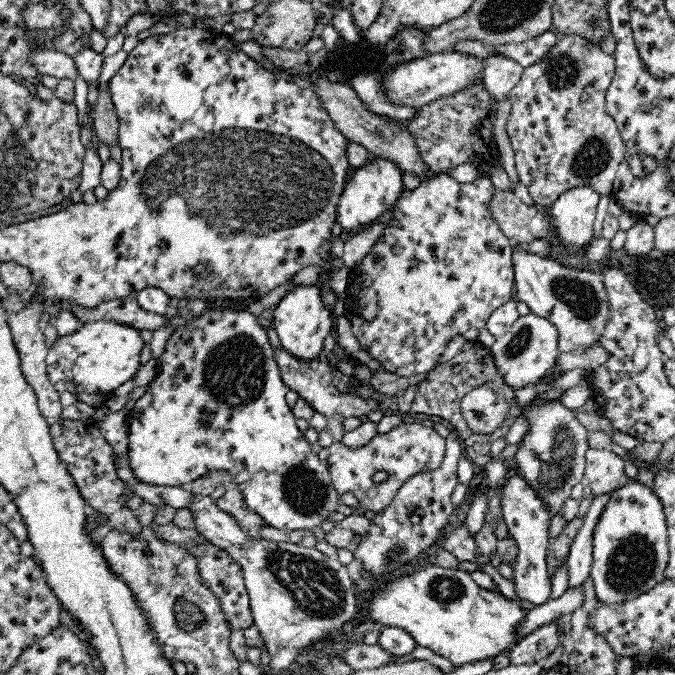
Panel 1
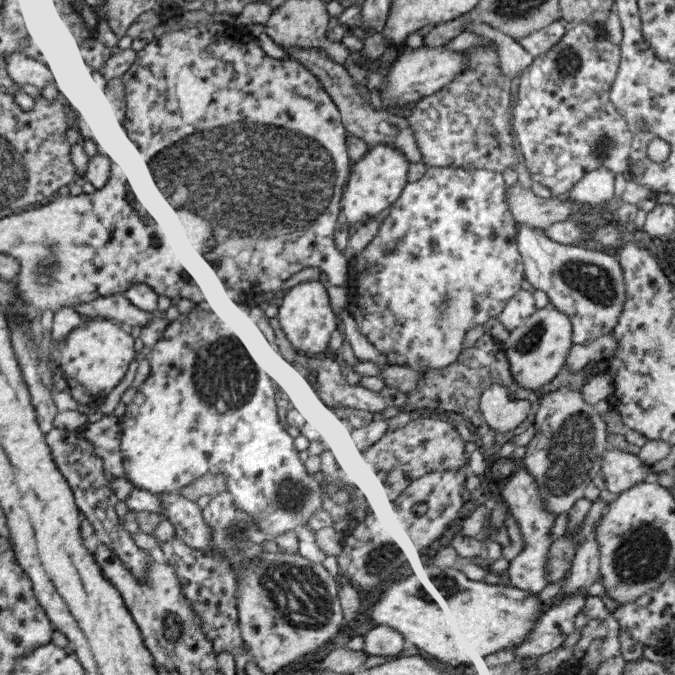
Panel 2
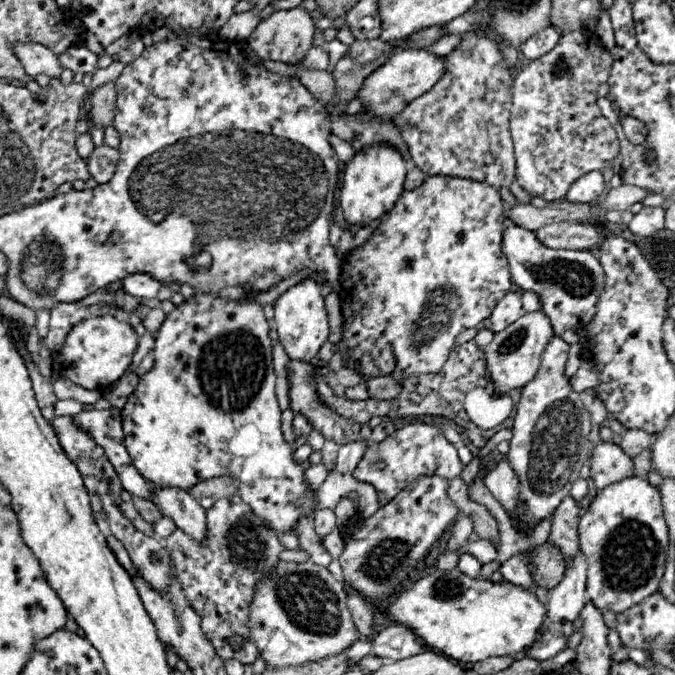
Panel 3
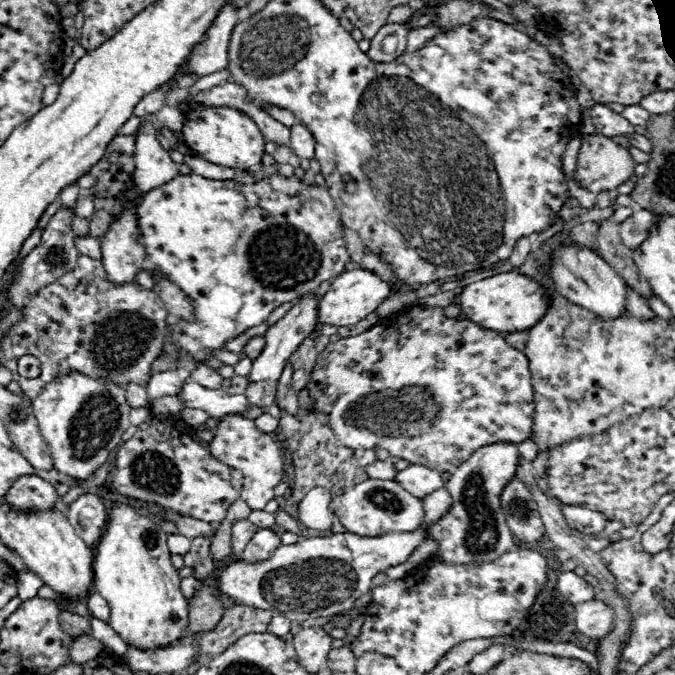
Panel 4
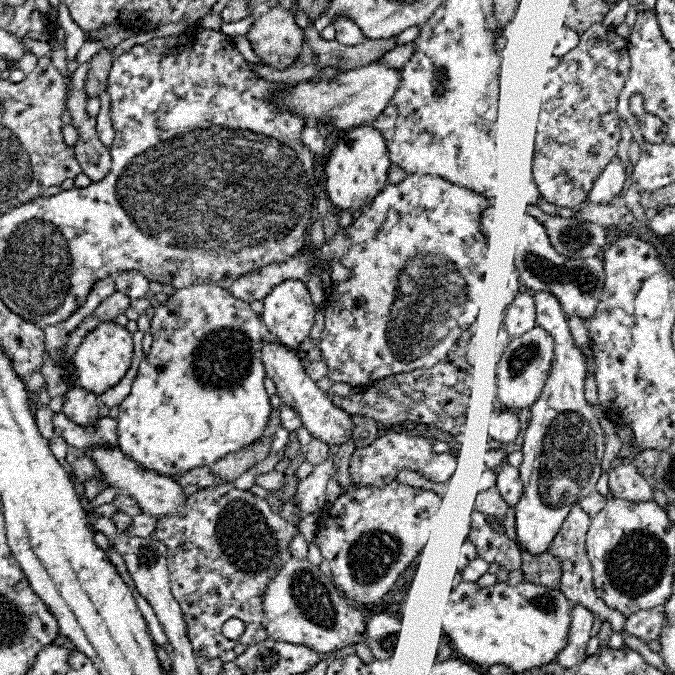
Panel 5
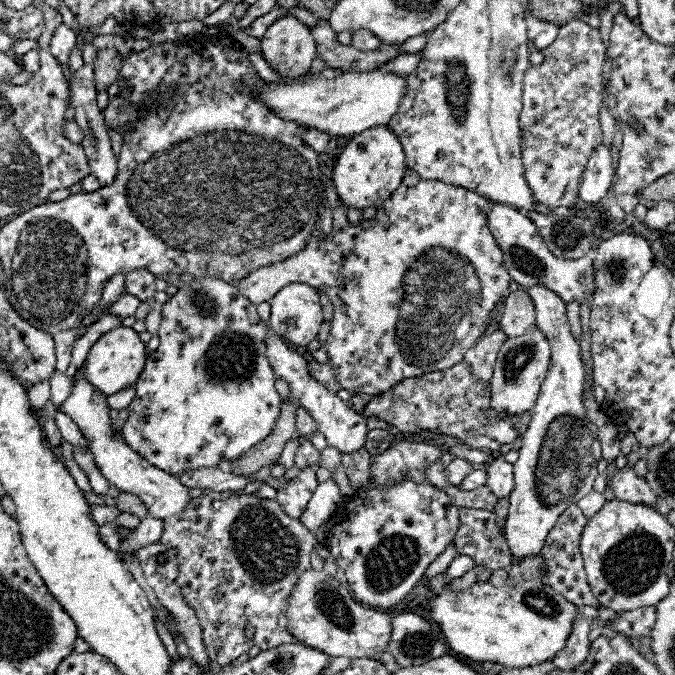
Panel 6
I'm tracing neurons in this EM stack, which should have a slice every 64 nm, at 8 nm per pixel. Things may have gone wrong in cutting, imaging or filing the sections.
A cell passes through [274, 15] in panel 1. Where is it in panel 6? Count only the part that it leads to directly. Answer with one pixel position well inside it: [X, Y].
[289, 46]

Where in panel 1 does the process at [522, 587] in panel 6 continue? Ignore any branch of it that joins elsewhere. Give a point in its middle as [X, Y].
[448, 612]

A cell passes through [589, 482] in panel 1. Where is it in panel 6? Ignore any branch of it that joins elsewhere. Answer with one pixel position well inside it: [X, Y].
[627, 487]

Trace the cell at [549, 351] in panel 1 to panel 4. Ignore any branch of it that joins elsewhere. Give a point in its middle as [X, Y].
[371, 508]

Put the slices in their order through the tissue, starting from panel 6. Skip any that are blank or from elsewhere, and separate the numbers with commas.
6, 5, 4, 3, 2, 1

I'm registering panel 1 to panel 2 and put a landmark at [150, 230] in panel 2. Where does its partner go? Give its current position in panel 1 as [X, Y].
[158, 230]

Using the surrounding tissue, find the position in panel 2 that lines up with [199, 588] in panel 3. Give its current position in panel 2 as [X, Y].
[192, 591]

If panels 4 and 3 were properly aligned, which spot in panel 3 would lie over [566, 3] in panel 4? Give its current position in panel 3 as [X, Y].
[127, 6]

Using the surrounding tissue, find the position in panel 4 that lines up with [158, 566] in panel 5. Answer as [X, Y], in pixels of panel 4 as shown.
[52, 271]

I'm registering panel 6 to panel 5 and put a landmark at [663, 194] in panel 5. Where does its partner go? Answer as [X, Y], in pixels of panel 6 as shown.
[651, 191]

